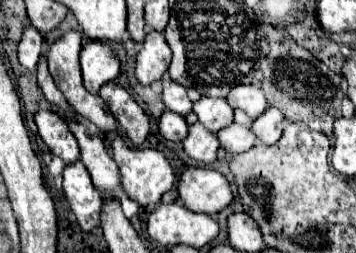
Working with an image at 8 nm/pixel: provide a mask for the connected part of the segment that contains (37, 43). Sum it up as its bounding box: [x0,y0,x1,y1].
[18,23,42,73]

